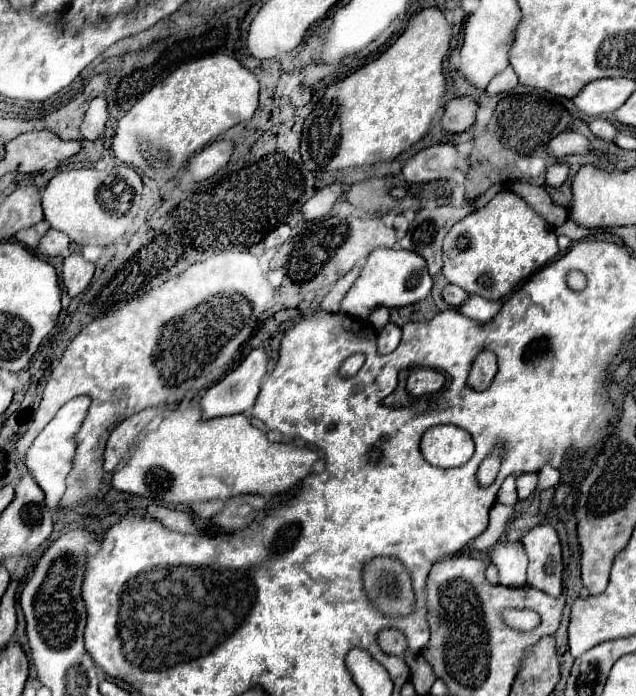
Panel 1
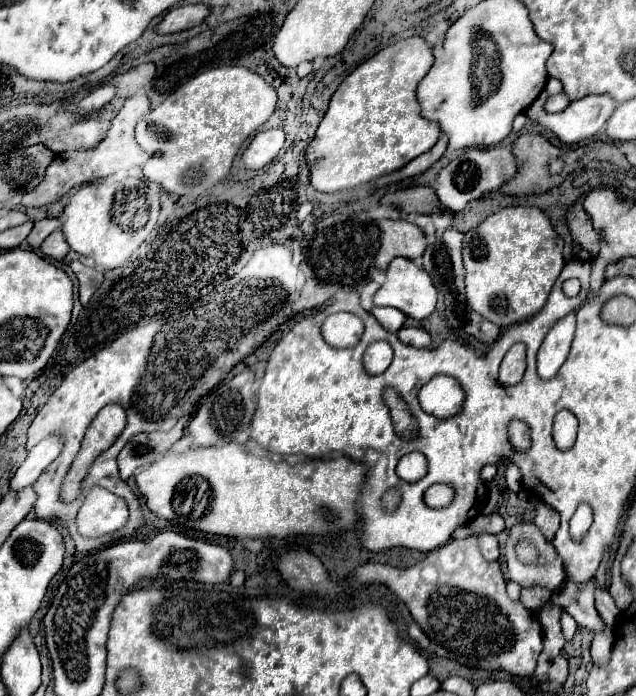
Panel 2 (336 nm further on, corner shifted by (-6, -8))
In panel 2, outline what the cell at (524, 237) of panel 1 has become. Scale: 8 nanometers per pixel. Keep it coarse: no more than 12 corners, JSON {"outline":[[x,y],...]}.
{"outline":[[509,206],[465,234],[467,300],[509,328],[559,278],[563,238]]}

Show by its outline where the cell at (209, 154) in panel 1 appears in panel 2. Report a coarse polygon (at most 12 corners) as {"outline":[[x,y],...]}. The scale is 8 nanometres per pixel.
{"outline":[[281,128],[259,132],[241,154],[241,166],[259,170],[285,144]]}

